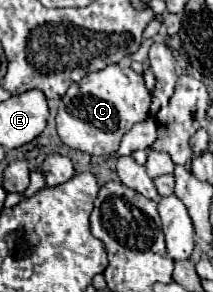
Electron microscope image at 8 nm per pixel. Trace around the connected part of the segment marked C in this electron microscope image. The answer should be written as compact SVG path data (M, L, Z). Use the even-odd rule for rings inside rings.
M117 63L103 71L89 73L81 83L67 89L57 113L57 133L65 145L89 155L111 155L119 149L121 137L149 115L151 93L143 83L143 75L131 67Z

